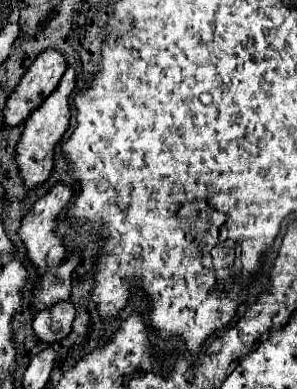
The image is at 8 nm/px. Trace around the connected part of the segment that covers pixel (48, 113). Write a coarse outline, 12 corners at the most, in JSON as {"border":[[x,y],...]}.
{"border":[[76,72],[30,114],[16,146],[28,188],[46,182],[70,126]]}

